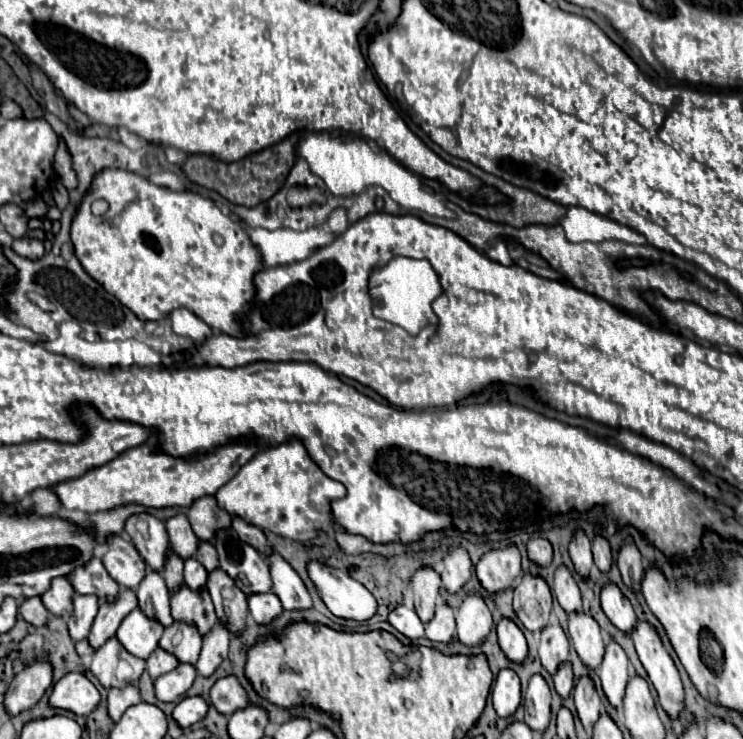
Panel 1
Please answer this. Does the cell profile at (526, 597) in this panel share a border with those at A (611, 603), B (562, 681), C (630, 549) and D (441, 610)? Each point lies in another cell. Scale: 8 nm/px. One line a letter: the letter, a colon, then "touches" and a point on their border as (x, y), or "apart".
A: apart
B: apart
C: apart
D: apart

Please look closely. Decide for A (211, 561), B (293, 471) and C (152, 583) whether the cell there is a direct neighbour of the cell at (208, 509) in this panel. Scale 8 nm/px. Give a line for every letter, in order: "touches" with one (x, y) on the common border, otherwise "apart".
A: touches (206, 541)
B: touches (220, 506)
C: apart

